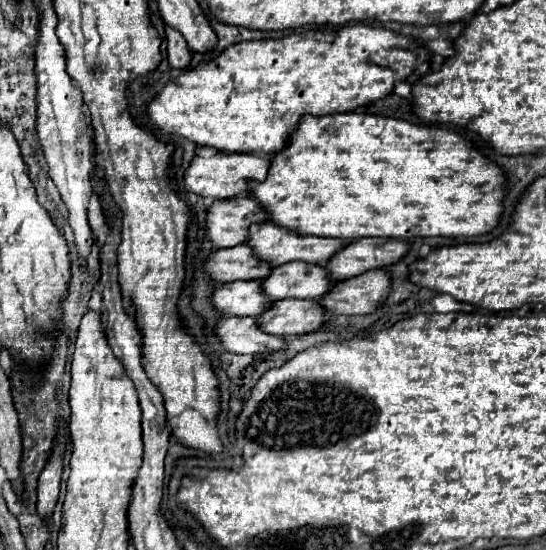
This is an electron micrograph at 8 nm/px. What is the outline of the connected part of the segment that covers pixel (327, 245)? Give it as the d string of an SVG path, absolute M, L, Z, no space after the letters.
M264 221L264 223L254 223L248 229L248 239L246 245L250 245L250 249L254 249L254 255L270 265L282 265L282 263L290 263L290 261L304 261L304 263L316 263L322 265L328 261L328 257L332 257L340 247L344 247L348 241L338 241L338 239L326 239L326 237L312 237L312 235L296 235L292 231L286 231L278 225L274 225L272 221Z

